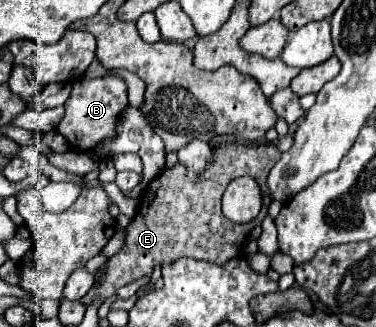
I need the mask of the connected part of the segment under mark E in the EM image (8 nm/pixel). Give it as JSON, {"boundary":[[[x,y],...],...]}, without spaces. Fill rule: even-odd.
{"boundary":[[[239,140],[221,142],[211,150],[215,152],[215,160],[207,166],[207,172],[203,172],[203,176],[199,176],[197,182],[187,180],[187,168],[183,168],[183,164],[179,162],[173,168],[165,168],[151,182],[145,196],[141,198],[139,212],[135,214],[131,226],[127,228],[125,244],[115,256],[109,258],[109,266],[103,282],[89,290],[89,294],[81,300],[83,304],[89,306],[95,300],[95,296],[103,296],[107,300],[121,286],[131,284],[143,278],[145,274],[151,274],[157,264],[171,264],[181,256],[211,260],[215,264],[223,264],[225,260],[239,256],[239,244],[243,250],[249,232],[263,222],[263,218],[267,216],[267,208],[273,202],[267,192],[267,176],[271,170],[271,162],[275,164],[281,158],[281,152],[277,150],[275,144],[257,144],[257,142],[251,144]],[[243,174],[259,182],[263,190],[263,208],[255,220],[247,224],[235,224],[223,216],[221,196],[227,184]]]}

